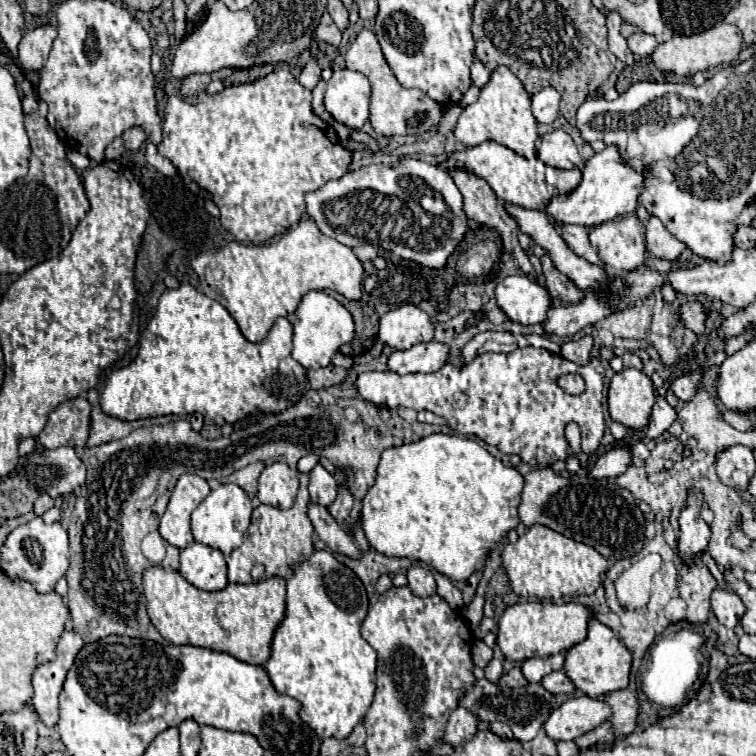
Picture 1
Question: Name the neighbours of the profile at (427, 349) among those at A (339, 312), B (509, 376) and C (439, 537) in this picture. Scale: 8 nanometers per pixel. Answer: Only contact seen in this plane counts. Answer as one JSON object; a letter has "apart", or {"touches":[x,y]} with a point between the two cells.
{"A":"apart","B":{"touches":[418,372]},"C":"apart"}

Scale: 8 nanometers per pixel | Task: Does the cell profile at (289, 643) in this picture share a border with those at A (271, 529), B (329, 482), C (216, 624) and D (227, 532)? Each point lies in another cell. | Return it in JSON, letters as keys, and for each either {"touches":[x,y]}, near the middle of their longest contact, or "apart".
{"A":{"touches":[298,563]},"B":"apart","C":{"touches":[278,625]},"D":"apart"}

